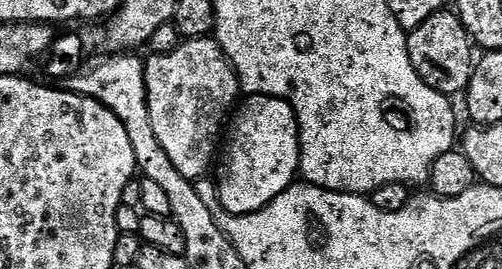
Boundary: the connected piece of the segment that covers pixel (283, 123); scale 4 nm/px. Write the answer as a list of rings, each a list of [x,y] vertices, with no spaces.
[[[274,96],[245,97],[227,127],[222,158],[223,154],[224,171],[220,174],[223,213],[253,214],[268,206],[270,200],[297,181],[300,172],[300,125],[294,108],[286,100]]]

